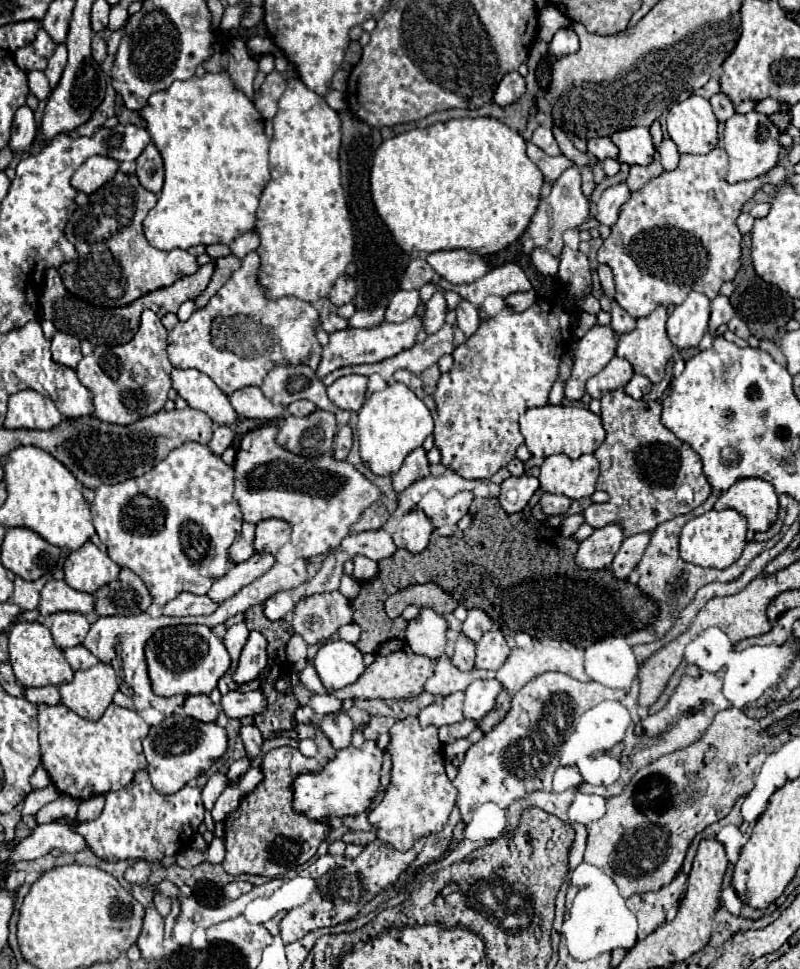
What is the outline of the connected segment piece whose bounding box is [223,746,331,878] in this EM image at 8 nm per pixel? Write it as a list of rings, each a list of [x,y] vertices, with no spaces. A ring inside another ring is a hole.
[[[283,746],[271,750],[263,764],[265,780],[255,792],[243,798],[239,808],[225,818],[225,860],[223,868],[231,876],[259,874],[259,876],[283,876],[309,862],[319,844],[327,838],[331,826],[327,822],[309,820],[293,810],[293,780],[305,772],[319,772],[323,766],[317,758],[305,758],[297,748]]]

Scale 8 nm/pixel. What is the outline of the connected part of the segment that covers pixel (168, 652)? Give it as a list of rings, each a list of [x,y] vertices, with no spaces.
[[[173,626],[161,628],[147,642],[147,666],[153,692],[159,696],[211,694],[219,678],[229,670],[231,658],[223,642],[207,626]]]

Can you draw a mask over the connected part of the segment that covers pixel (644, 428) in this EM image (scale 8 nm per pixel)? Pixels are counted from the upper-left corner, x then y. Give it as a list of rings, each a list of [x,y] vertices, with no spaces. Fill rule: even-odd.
[[[619,388],[619,390],[607,392],[601,398],[601,420],[603,420],[603,428],[605,428],[605,442],[593,454],[601,464],[597,490],[605,490],[611,496],[611,500],[603,506],[589,506],[583,512],[587,524],[591,524],[593,528],[603,528],[603,526],[615,522],[615,524],[623,526],[625,536],[633,536],[635,532],[651,532],[659,524],[663,524],[679,514],[691,512],[693,508],[697,508],[699,504],[703,504],[709,498],[711,486],[701,470],[699,454],[661,424],[661,400],[649,400],[649,402],[633,400]],[[681,486],[691,488],[693,498],[689,502],[681,502],[677,498],[677,492]]]

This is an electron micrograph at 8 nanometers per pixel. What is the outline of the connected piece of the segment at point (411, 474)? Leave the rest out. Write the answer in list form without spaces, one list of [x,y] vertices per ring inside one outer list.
[[[419,446],[405,458],[401,470],[393,476],[393,488],[395,488],[395,492],[403,492],[403,488],[407,488],[407,484],[411,484],[411,480],[419,480],[427,474],[429,474],[427,452],[423,450],[423,446]]]

